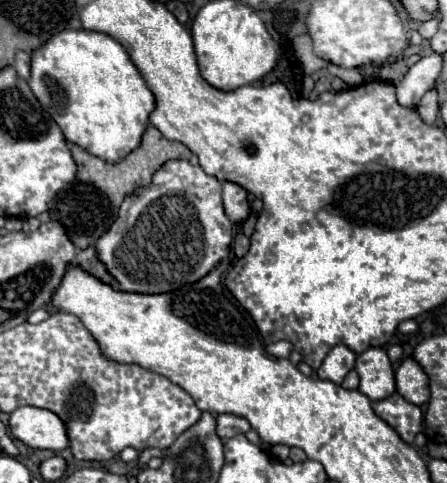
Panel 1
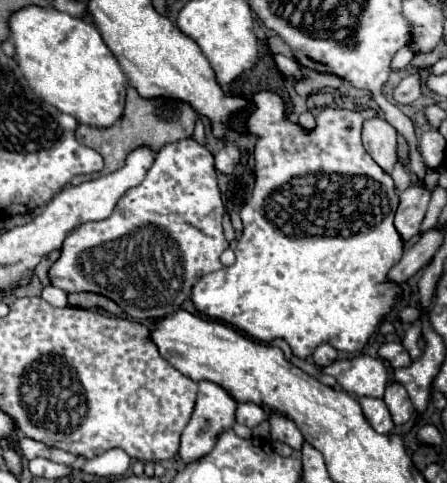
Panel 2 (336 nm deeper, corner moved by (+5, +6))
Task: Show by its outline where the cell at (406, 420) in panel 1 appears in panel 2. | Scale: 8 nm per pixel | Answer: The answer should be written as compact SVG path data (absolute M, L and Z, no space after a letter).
M359 398L359 404L363 408L367 422L373 426L375 432L391 434L391 430L395 428L395 422L393 422L389 408L385 406L383 400L379 400L379 398Z

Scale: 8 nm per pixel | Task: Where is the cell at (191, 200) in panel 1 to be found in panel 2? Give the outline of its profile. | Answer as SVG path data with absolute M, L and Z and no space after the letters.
M193 138L167 144L155 154L155 162L147 170L145 180L119 198L109 218L85 222L63 242L61 256L49 270L51 284L65 292L103 294L117 302L135 320L165 318L181 308L201 276L223 268L219 256L229 246L221 226L223 214L225 204L217 186L213 154Z

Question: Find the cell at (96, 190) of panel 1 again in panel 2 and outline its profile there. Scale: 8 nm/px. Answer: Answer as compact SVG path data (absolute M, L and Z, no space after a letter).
M127 88L127 106L125 106L125 112L121 116L119 122L115 122L115 126L109 126L109 128L91 128L91 126L85 126L85 124L79 124L77 126L77 140L83 144L83 146L89 146L93 148L95 152L99 152L105 160L105 166L101 172L93 172L93 174L81 174L81 176L75 176L71 180L73 186L81 184L81 182L87 182L87 180L93 180L93 178L99 178L103 174L109 174L109 172L115 172L119 168L125 166L125 158L131 150L139 148L139 138L143 138L143 142L155 142L155 146L165 146L169 142L177 142L177 140L185 140L185 138L191 138L193 134L193 128L195 128L195 120L197 120L197 114L193 112L193 108L185 102L177 102L177 100L169 100L169 98L155 98L155 100L145 100L137 94L135 88Z

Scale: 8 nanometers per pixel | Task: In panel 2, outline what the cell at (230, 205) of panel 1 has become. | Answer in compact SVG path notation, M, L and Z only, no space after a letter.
M227 142L217 154L215 154L215 168L221 172L221 174L233 174L235 166L239 164L239 150L235 144Z

